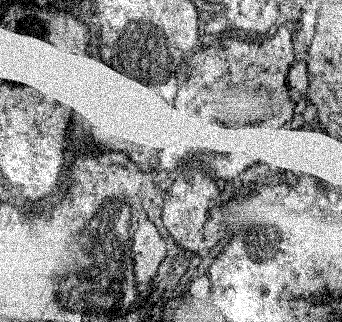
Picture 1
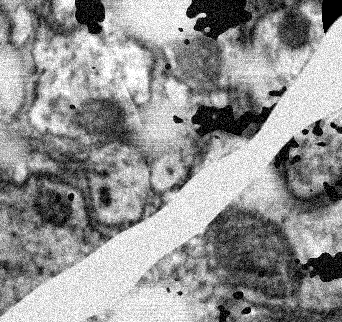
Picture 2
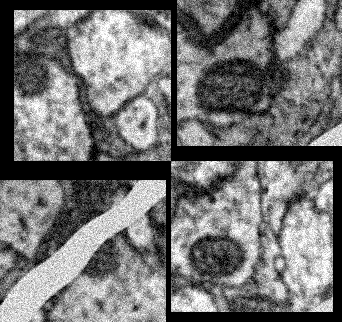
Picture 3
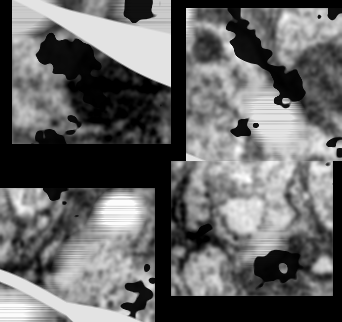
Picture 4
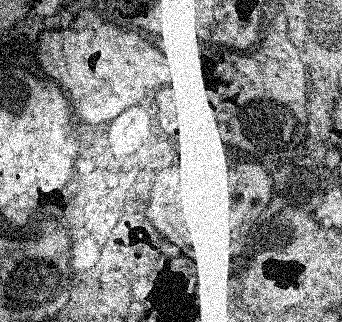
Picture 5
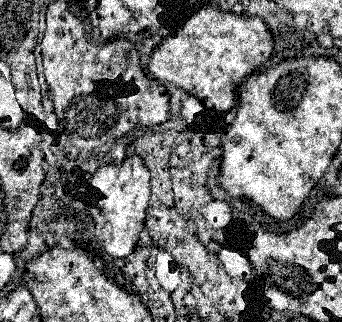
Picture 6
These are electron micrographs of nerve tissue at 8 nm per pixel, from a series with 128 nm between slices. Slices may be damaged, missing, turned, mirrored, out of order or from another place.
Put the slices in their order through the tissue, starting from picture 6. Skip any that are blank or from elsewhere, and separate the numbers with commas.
6, 5, 3, 2, 1, 4

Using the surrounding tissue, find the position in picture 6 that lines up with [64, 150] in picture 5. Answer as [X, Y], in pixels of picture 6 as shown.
[242, 136]

